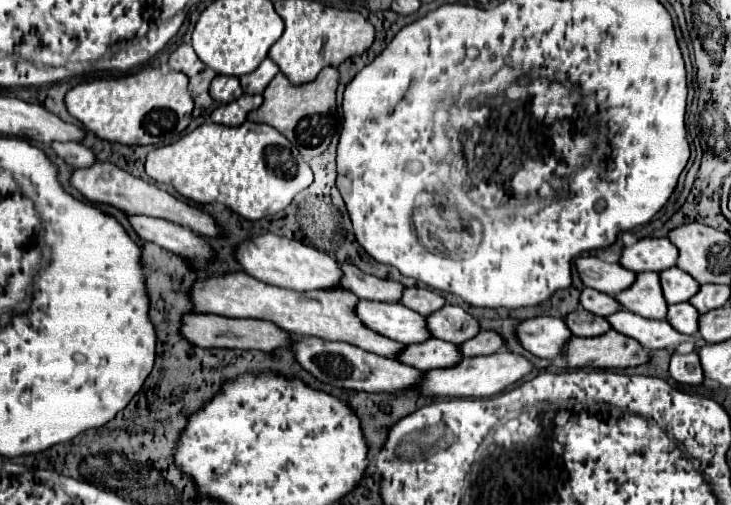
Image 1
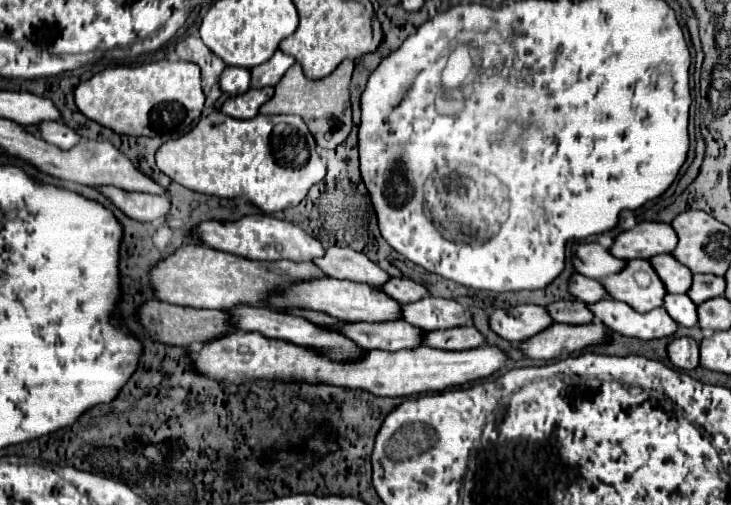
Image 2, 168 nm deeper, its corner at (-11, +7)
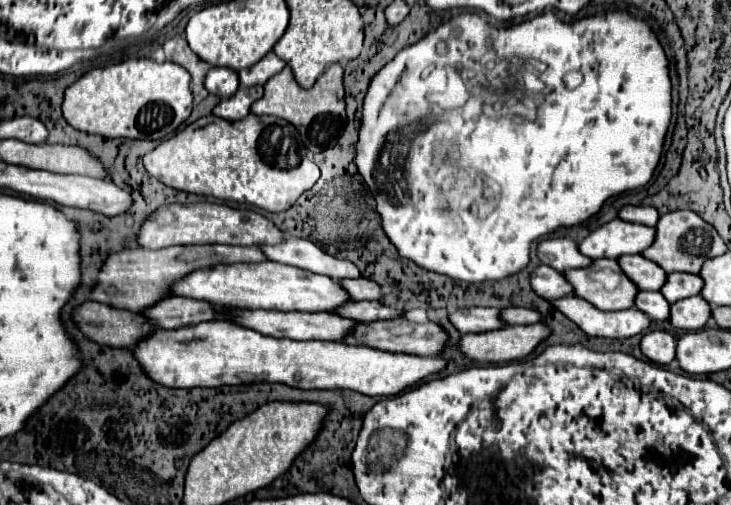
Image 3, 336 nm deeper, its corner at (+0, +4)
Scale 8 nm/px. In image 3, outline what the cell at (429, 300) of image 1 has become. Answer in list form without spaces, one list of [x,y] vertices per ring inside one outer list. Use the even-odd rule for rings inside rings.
[[[357,277],[357,279],[339,279],[337,281],[349,297],[353,297],[353,301],[379,301],[383,297],[381,287],[375,281],[369,281],[365,277]]]

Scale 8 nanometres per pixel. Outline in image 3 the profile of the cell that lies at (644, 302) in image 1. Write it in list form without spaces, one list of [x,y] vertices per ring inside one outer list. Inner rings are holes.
[[[593,259],[589,271],[587,269],[569,269],[563,271],[565,279],[573,287],[573,295],[585,299],[601,311],[619,311],[633,307],[633,297],[637,295],[637,287],[621,273],[617,261],[609,259]],[[605,271],[605,285],[599,279],[593,279],[591,273]]]

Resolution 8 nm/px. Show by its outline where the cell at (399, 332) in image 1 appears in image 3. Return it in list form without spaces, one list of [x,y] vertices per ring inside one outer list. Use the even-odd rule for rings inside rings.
[[[261,261],[261,263],[233,263],[233,265],[217,265],[211,269],[197,269],[187,277],[175,281],[169,287],[171,295],[191,297],[197,301],[207,301],[215,307],[231,307],[231,309],[277,309],[277,311],[293,311],[293,307],[301,307],[297,311],[327,311],[335,309],[349,299],[349,295],[337,285],[337,281],[315,275],[305,269],[297,269],[283,263]]]

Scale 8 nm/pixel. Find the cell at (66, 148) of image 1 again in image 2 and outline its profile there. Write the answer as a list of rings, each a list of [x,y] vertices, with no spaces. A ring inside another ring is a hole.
[[[42,122],[40,132],[42,132],[42,140],[46,140],[62,150],[70,150],[82,140],[82,136],[76,130],[72,130],[70,126],[66,126],[64,122]]]

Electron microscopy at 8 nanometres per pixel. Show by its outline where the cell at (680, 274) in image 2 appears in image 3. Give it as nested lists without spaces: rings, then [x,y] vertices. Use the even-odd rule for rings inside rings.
[[[625,255],[619,257],[617,263],[641,291],[659,291],[665,283],[665,271],[641,255]]]

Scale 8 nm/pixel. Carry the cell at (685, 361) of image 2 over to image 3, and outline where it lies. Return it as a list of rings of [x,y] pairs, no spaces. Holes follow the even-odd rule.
[[[659,329],[643,335],[639,343],[641,353],[659,365],[669,365],[675,359],[675,345],[677,341],[673,339],[673,335]]]

